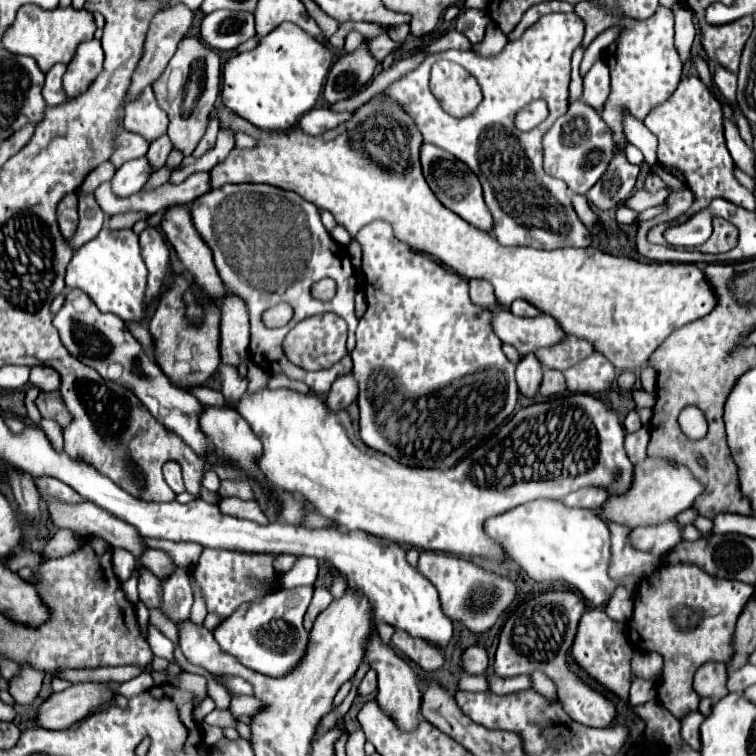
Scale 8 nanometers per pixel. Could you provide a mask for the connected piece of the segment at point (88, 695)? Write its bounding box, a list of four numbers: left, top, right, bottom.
[39,682,113,730]

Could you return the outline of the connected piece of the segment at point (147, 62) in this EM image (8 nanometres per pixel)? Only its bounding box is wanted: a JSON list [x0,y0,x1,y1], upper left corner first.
[123,6,193,102]

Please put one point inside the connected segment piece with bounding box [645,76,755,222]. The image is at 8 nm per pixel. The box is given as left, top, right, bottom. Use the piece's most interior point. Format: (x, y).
(688, 126)

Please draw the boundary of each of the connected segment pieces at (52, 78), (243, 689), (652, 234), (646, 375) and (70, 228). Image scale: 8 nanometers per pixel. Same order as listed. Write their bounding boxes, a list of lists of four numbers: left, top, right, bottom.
[[43,64,65,106],[215,676,253,696],[647,223,668,245],[639,366,655,392],[57,194,79,238]]

